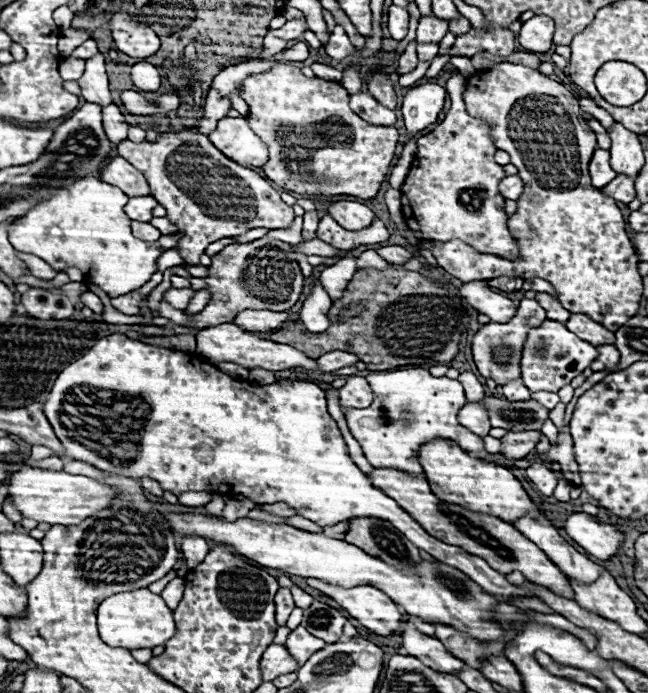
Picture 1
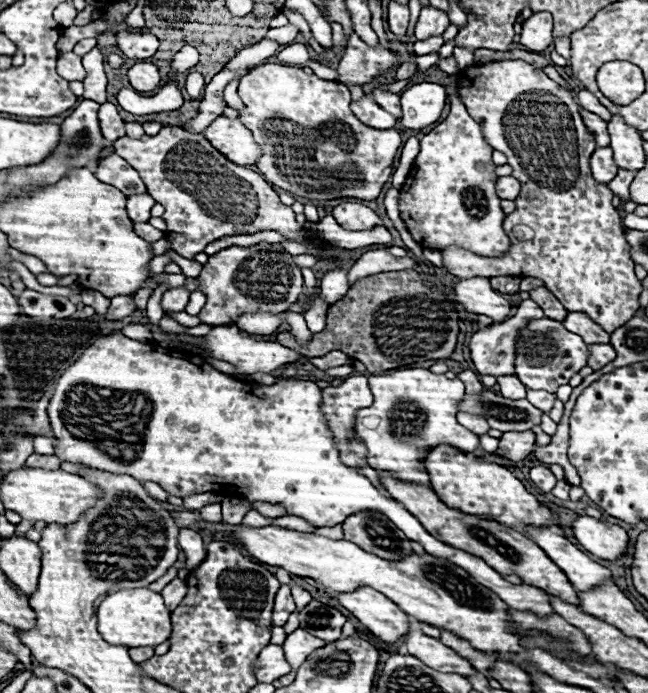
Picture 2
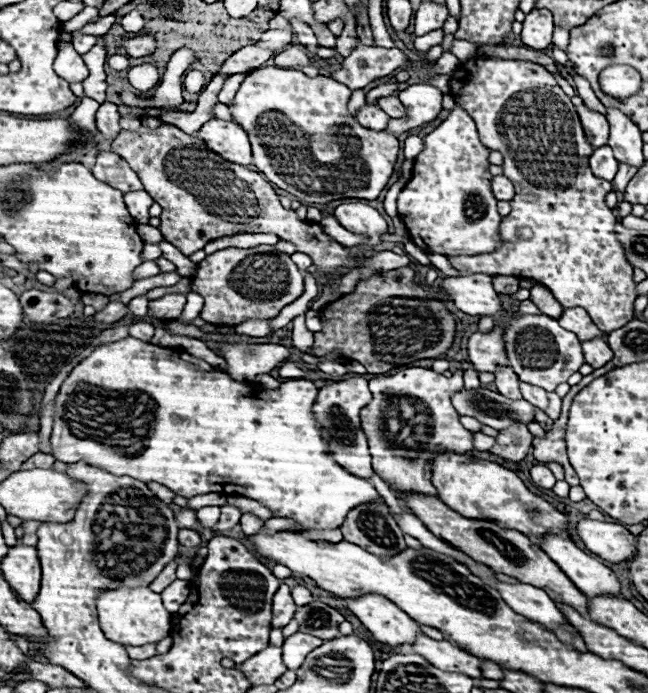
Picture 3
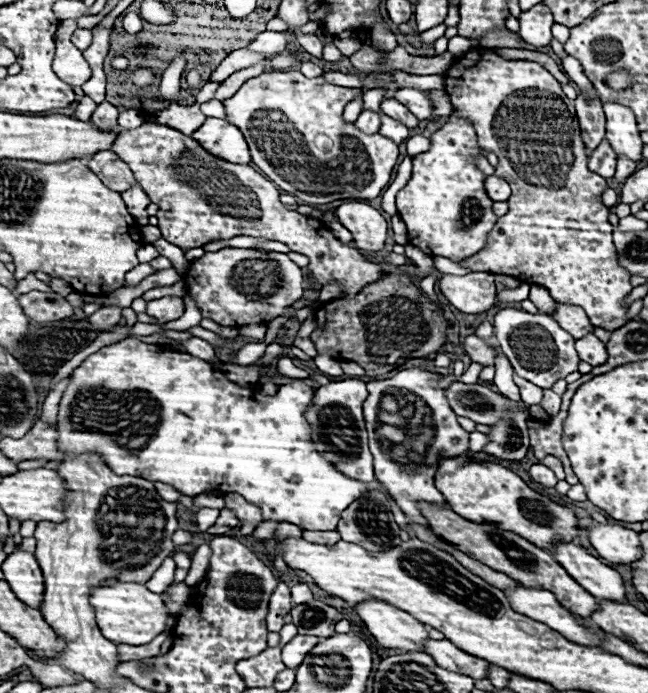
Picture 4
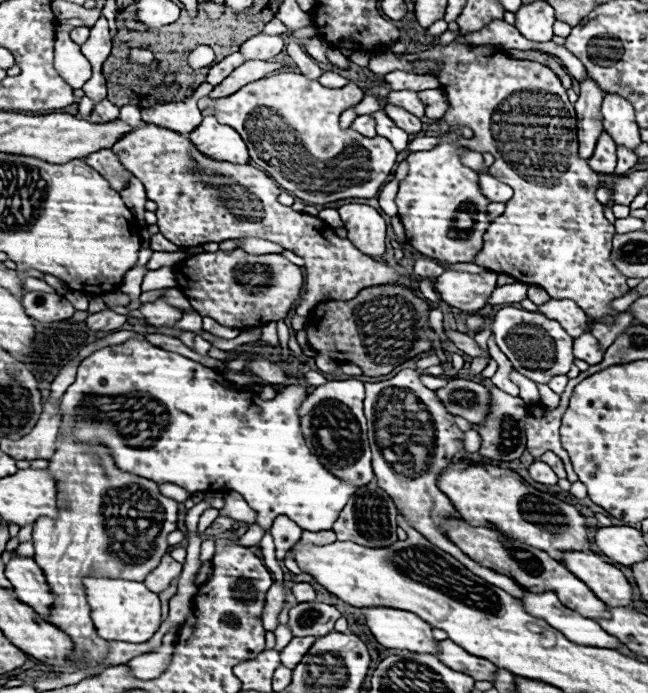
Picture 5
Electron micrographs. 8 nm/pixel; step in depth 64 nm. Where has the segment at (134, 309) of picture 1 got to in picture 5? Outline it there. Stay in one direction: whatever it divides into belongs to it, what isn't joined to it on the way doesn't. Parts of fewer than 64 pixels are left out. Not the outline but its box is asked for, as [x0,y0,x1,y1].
[86,310,126,332]

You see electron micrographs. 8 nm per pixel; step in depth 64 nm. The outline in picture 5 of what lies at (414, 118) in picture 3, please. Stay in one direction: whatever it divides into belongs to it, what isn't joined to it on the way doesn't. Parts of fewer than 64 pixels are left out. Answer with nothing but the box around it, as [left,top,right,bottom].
[386,90,424,118]

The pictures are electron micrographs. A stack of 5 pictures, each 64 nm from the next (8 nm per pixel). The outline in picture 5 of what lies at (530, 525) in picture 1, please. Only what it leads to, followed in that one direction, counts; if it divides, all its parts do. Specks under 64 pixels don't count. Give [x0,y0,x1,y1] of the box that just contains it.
[562,552,632,608]

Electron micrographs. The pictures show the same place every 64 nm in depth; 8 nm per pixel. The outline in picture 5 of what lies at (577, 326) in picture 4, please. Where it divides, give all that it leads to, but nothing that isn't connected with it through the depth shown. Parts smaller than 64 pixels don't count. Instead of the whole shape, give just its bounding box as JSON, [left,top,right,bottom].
[538,298,588,338]

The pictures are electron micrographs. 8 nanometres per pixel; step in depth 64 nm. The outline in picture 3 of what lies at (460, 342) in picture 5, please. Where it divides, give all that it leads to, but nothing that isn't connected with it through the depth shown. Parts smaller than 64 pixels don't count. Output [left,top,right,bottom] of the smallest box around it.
[466,334,508,372]

